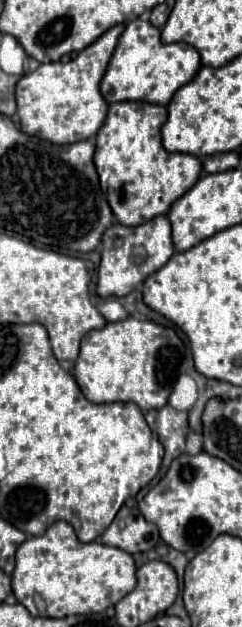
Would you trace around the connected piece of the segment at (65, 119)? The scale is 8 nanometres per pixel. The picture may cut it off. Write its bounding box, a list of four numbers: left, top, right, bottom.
[16,25,124,145]

